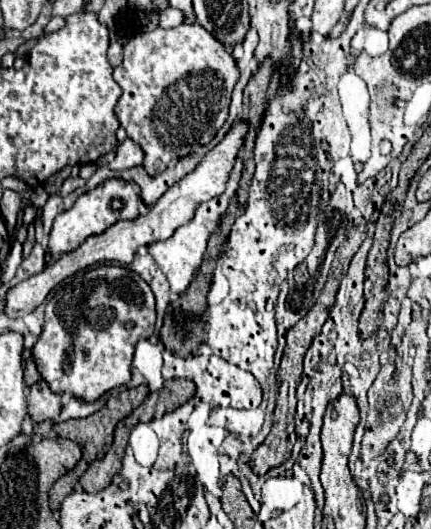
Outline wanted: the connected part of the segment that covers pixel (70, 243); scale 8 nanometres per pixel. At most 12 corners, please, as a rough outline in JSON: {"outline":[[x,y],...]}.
{"outline":[[113,177],[59,213],[49,253],[137,217],[137,183]]}

